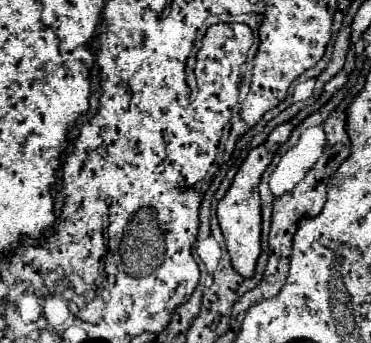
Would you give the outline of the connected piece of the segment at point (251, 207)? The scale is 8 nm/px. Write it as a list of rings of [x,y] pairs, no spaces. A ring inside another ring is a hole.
[[[350,48],[350,52],[348,52],[344,68],[342,68],[330,82],[324,84],[324,90],[322,90],[320,98],[318,98],[314,104],[310,104],[310,106],[306,106],[304,110],[300,110],[300,112],[298,112],[292,120],[288,120],[286,124],[276,126],[276,128],[270,132],[270,136],[266,138],[266,142],[264,142],[262,146],[256,146],[254,150],[250,150],[248,158],[244,160],[244,164],[240,166],[238,174],[236,174],[236,178],[234,178],[230,190],[228,190],[226,196],[218,202],[216,216],[218,216],[220,228],[222,228],[222,234],[224,234],[224,240],[226,240],[228,254],[230,254],[230,258],[232,258],[232,266],[236,268],[236,272],[240,272],[240,276],[250,278],[250,276],[254,274],[254,266],[256,266],[256,260],[258,260],[258,256],[260,256],[260,196],[258,196],[258,184],[260,184],[262,172],[264,172],[266,166],[272,162],[272,156],[274,156],[274,152],[278,150],[278,146],[288,140],[290,132],[292,132],[306,116],[310,116],[312,112],[316,112],[318,108],[322,108],[322,106],[330,100],[330,96],[332,96],[334,92],[338,92],[338,90],[346,84],[348,74],[352,72],[352,68],[354,68],[354,48]]]

